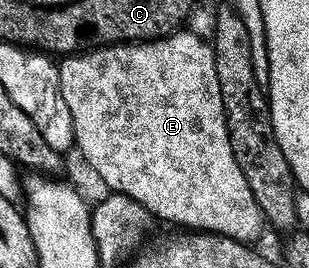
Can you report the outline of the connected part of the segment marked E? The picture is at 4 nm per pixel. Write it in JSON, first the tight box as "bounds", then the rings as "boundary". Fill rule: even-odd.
{"bounds":[59,30,266,245],"boundary":[[[188,30],[175,31],[173,35],[168,35],[164,39],[146,39],[143,43],[114,43],[111,47],[97,47],[87,53],[77,53],[59,60],[60,91],[73,118],[74,147],[76,151],[80,150],[81,157],[92,166],[93,173],[108,186],[109,192],[138,201],[157,220],[165,219],[168,223],[181,223],[184,226],[181,228],[184,229],[225,235],[239,243],[252,245],[257,242],[255,239],[266,231],[264,211],[258,209],[258,201],[254,201],[254,193],[250,193],[250,185],[230,145],[230,133],[226,125],[226,113],[222,109],[222,93],[218,89],[211,42],[205,36],[203,39],[202,36]]]}

